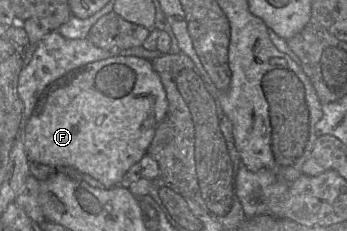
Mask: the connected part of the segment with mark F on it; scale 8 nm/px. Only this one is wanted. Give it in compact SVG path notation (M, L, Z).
M114 56L104 60L92 62L75 68L64 74L57 80L45 87L38 97L33 111L29 118L22 117L20 122L20 132L26 155L30 163L48 165L54 168L71 167L89 174L92 178L99 181L105 188L112 188L121 184L127 171L135 163L138 163L147 154L148 147L154 137L159 123L164 119L168 108L166 92L161 79L153 69L150 60L135 56Z

